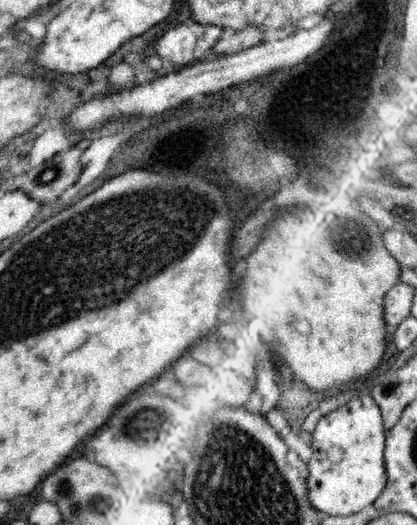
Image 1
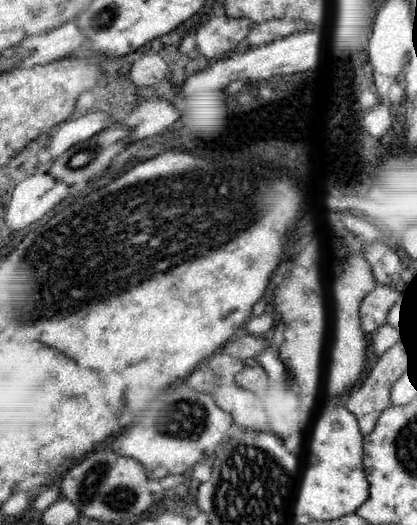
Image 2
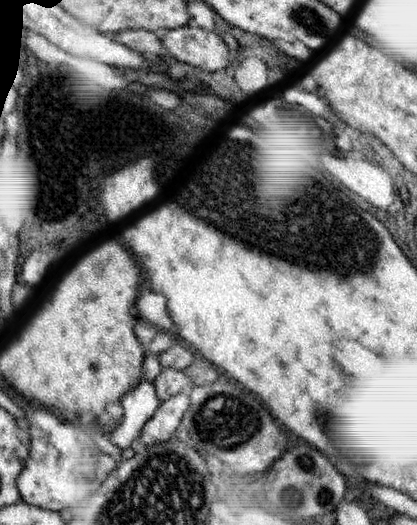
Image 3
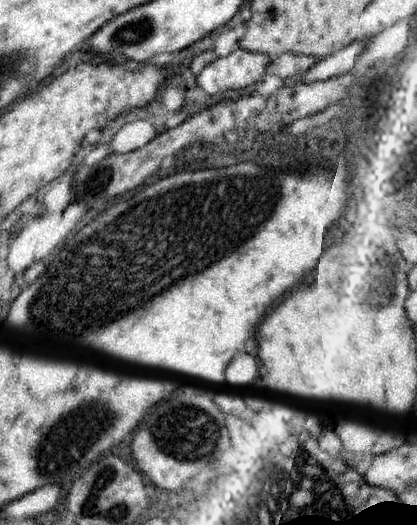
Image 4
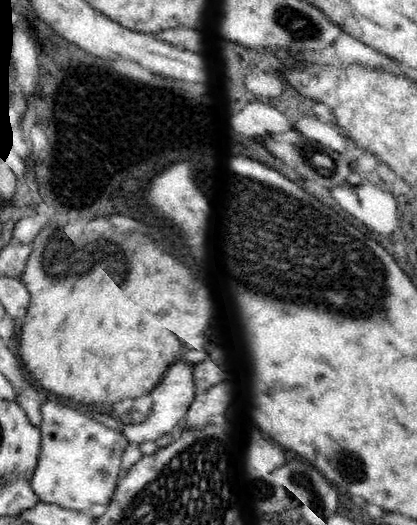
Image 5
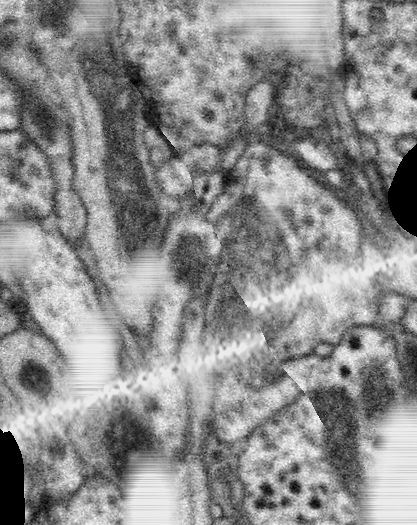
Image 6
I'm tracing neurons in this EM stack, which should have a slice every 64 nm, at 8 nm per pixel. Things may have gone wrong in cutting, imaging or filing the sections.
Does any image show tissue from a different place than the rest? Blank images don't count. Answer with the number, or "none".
6

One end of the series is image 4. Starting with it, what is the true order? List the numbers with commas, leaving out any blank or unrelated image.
4, 3, 5, 2, 1

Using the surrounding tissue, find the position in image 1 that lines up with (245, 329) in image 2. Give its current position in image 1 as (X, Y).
(226, 339)

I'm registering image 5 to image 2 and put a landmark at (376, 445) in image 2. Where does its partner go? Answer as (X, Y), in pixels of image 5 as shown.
(24, 435)

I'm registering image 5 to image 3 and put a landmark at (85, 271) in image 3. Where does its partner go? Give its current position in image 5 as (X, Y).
(144, 301)

